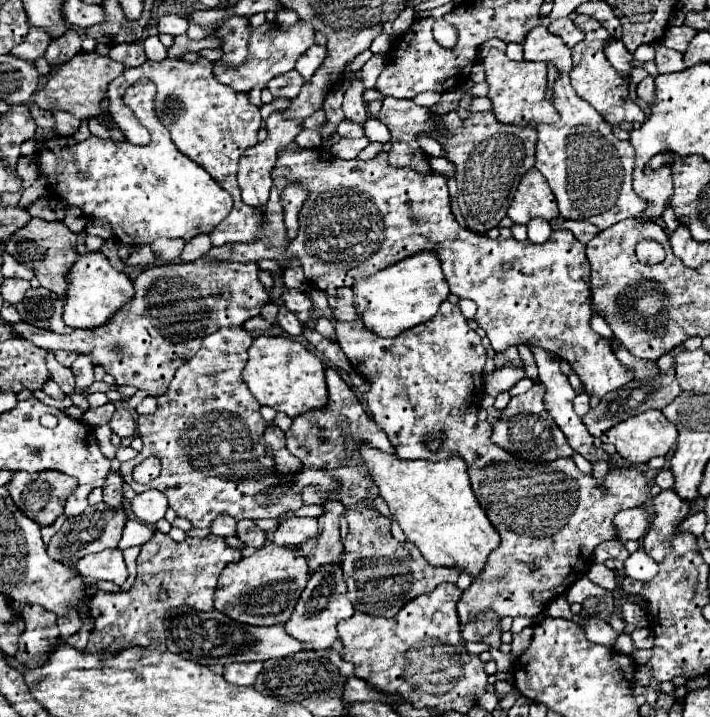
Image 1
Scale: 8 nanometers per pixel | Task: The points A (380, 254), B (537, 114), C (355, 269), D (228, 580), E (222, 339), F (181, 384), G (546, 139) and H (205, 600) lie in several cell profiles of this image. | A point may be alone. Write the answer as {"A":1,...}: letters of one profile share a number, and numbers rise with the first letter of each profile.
{"A":1,"B":2,"C":1,"D":3,"E":4,"F":4,"G":5,"H":6}

